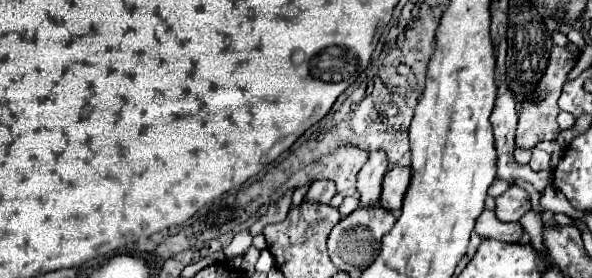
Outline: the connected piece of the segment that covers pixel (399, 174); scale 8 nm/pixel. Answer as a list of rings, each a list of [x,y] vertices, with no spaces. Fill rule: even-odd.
[[[409,166],[405,168],[393,168],[385,174],[383,178],[383,192],[381,192],[381,206],[399,214],[401,212],[401,206],[403,206],[403,196],[405,196],[405,190],[409,188],[409,182],[411,182],[411,176],[413,176],[413,170]]]

